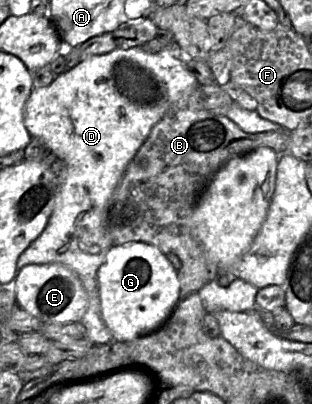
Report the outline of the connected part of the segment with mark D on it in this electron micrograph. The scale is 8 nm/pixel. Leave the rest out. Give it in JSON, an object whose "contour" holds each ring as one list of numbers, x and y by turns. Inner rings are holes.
{"contour":[[117,47,107,54,93,55,88,57,73,68,66,70,61,75,56,76,48,87,32,89,32,92,25,104,24,125,26,129,32,138,41,139,51,150,51,152,64,162,65,180,57,194,52,214,45,229,18,257,17,271,21,270,24,266,29,264,51,263,60,263,73,270,80,278,88,296,87,308,82,319,80,320,80,323,82,323,82,325,85,327,87,339,92,344,105,344,108,343,109,340,109,334,107,333,101,319,101,304,97,282,98,269,103,263,107,253,113,247,111,236,106,224,108,204,113,196,115,189,120,183,128,164,148,137,152,127,170,111,177,111,184,108,187,105,190,95,198,87,201,86,196,77,188,69,186,61,176,58,166,51,161,51,159,53,149,53,146,52,142,47,133,47,130,49,121,49]]}

